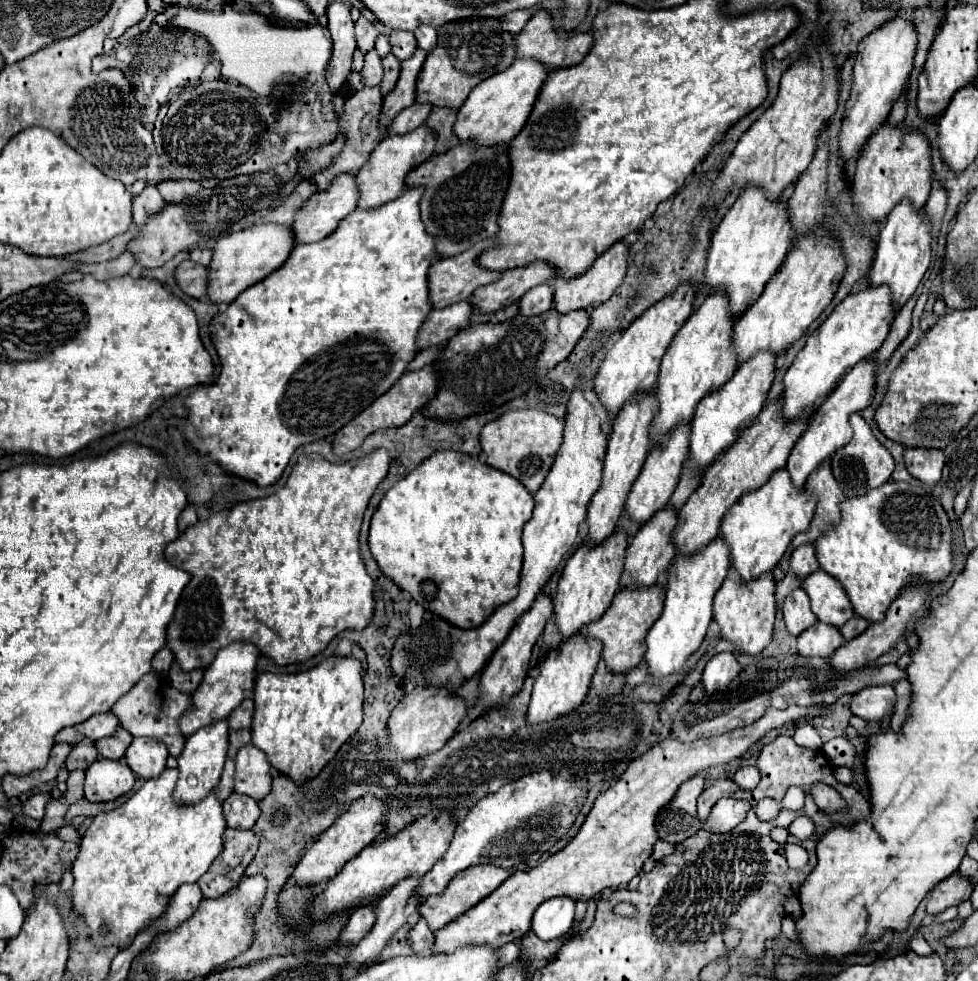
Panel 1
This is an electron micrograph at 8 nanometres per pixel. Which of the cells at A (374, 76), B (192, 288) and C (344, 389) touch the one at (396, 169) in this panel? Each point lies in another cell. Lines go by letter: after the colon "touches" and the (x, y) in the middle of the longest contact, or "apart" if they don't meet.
A: apart
B: apart
C: touches (382, 204)

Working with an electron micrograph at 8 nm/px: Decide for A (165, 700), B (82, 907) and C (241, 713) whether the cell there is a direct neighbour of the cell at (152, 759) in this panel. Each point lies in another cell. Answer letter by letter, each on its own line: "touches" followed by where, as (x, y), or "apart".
A: touches (157, 740)
B: touches (157, 776)
C: apart

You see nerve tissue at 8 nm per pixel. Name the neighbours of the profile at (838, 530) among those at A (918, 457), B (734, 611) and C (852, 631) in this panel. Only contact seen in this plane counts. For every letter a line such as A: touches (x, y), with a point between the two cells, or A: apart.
A: touches (926, 486)
B: apart
C: touches (863, 617)

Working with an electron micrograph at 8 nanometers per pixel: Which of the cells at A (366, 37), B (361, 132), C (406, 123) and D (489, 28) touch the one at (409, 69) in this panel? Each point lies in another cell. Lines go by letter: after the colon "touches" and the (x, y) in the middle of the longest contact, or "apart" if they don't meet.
A: apart
B: touches (380, 114)
C: touches (401, 111)
D: touches (418, 76)

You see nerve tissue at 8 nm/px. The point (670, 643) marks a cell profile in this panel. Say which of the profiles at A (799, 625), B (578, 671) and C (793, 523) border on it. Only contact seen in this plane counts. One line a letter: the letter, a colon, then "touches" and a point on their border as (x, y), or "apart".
A: apart
B: apart
C: touches (725, 547)

